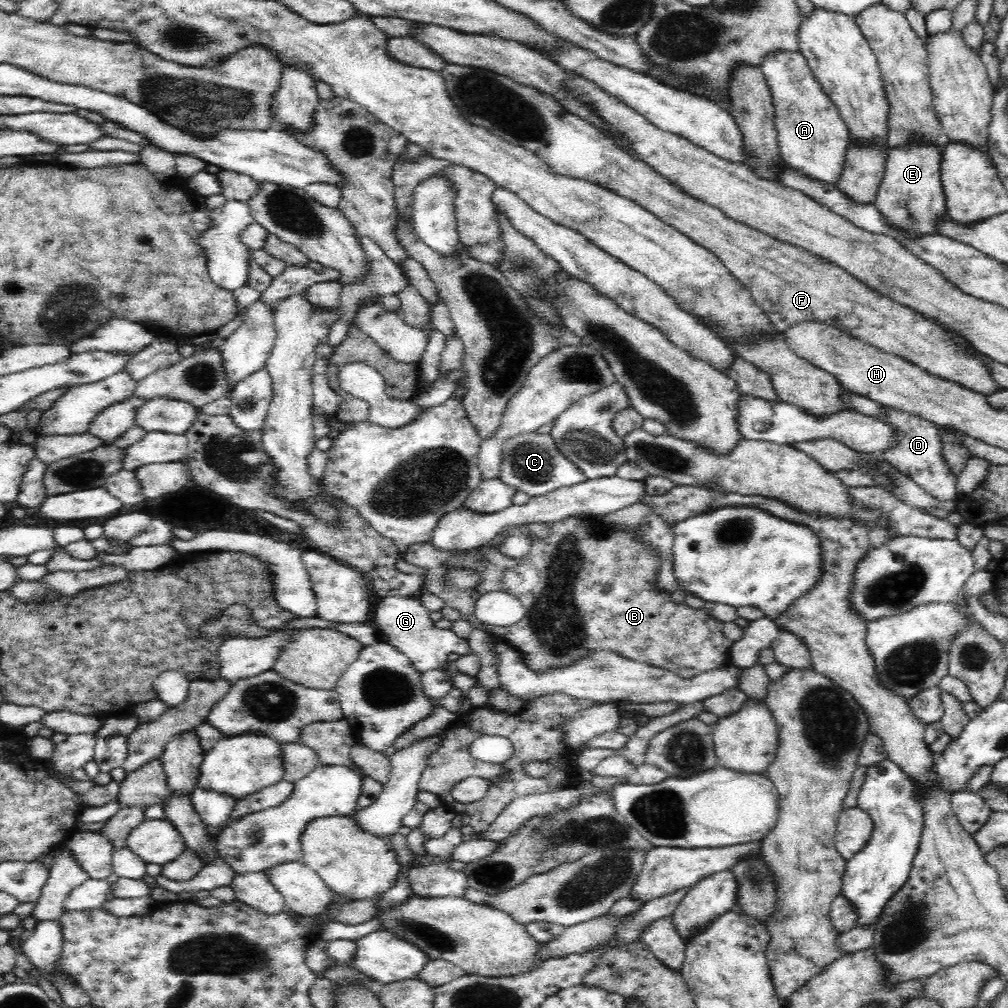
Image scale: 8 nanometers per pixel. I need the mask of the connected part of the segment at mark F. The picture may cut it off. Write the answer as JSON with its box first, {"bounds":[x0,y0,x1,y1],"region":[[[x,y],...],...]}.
{"bounds":[440,64,1001,396],"region":[[[446,64],[446,68],[442,68],[440,73],[446,81],[450,98],[456,102],[456,108],[470,123],[484,127],[510,144],[522,146],[533,152],[554,172],[562,176],[589,180],[602,188],[615,191],[620,196],[633,200],[635,204],[646,209],[660,221],[674,227],[677,232],[688,236],[688,239],[718,256],[724,263],[724,267],[728,268],[728,271],[752,293],[755,303],[764,309],[764,313],[768,314],[772,325],[778,329],[778,332],[783,334],[787,328],[800,321],[822,321],[833,325],[834,328],[846,331],[849,335],[880,351],[900,356],[923,368],[929,374],[957,382],[984,396],[990,396],[1001,388],[992,377],[990,367],[982,359],[969,354],[969,350],[953,342],[951,336],[942,327],[926,319],[922,313],[872,291],[829,260],[812,255],[804,251],[804,248],[792,247],[764,232],[756,231],[756,228],[728,218],[721,209],[684,192],[679,186],[664,178],[654,167],[640,160],[638,156],[628,154],[625,148],[615,143],[610,133],[572,114],[553,96],[540,92],[537,88],[518,84],[507,76],[483,68]]]}

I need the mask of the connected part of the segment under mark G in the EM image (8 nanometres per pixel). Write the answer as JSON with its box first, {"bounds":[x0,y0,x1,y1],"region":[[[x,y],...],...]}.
{"bounds":[371,593,472,674],"region":[[[416,593],[380,598],[372,611],[371,620],[377,630],[387,636],[387,642],[407,656],[420,674],[436,668],[445,669],[447,656],[452,653],[465,655],[472,651],[466,638],[460,638],[452,629],[436,627],[430,618],[430,611],[422,605],[419,594]]]}

